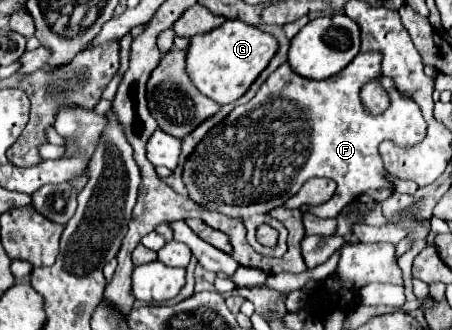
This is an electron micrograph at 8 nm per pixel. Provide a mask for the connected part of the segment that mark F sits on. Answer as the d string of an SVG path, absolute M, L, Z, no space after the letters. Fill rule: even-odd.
M376 52L358 53L354 61L342 73L336 73L334 77L314 81L314 79L304 79L296 75L288 63L282 63L258 89L254 99L250 99L246 105L234 107L222 123L212 127L204 139L198 143L194 153L186 159L182 167L182 181L188 189L190 199L194 199L198 205L204 209L214 209L216 213L224 213L228 217L238 217L248 229L248 243L258 251L260 255L266 257L282 257L287 251L288 230L274 217L268 215L268 211L284 205L288 197L292 197L306 179L310 177L328 177L336 181L336 193L332 199L324 205L310 207L318 217L336 217L346 205L350 205L356 197L360 197L366 191L382 191L388 189L394 193L394 185L386 179L388 171L384 169L378 147L384 140L394 141L396 145L410 147L418 145L426 137L427 124L422 116L417 103L411 97L402 95L394 85L390 77L382 77L380 63L382 55ZM378 78L382 86L386 88L390 106L378 117L364 113L358 91L360 87L372 79ZM260 223L272 225L279 233L278 245L274 249L262 247L256 241L256 227Z

